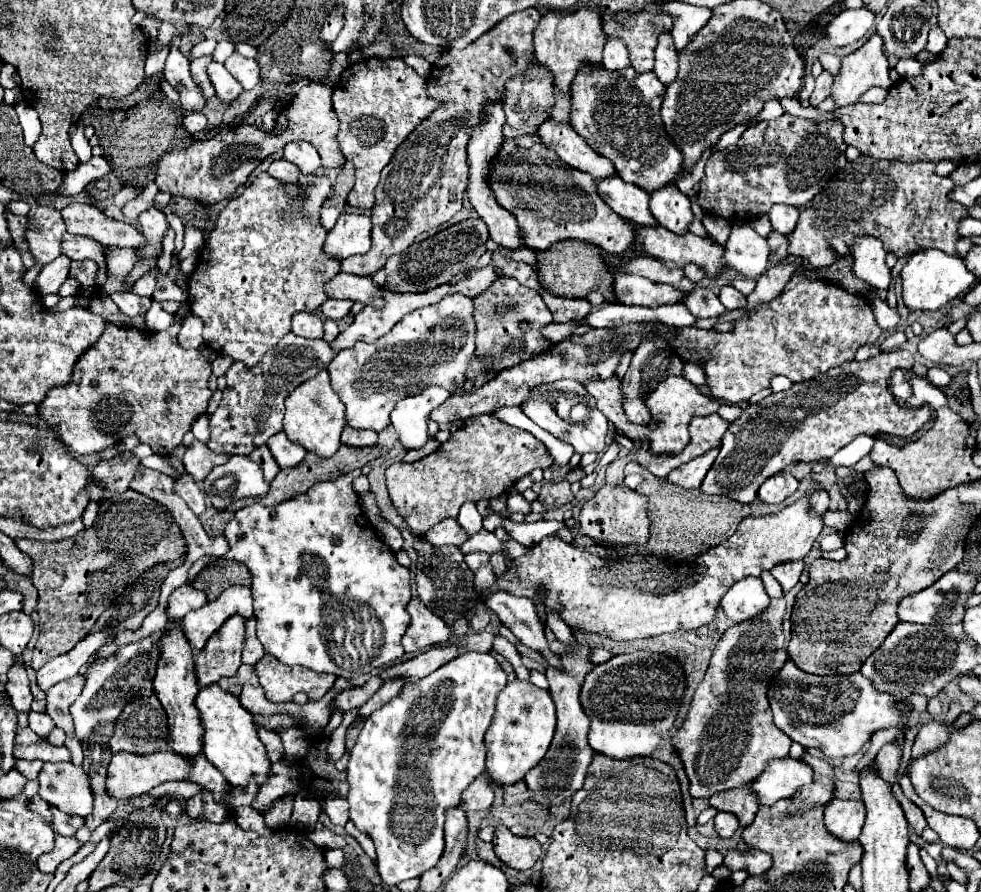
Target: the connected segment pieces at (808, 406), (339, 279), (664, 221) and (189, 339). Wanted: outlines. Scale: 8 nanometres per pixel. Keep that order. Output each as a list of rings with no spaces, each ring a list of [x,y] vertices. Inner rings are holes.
[[[893,350],[893,352],[881,352],[865,362],[851,360],[847,364],[841,364],[839,368],[827,370],[823,376],[817,376],[809,382],[797,382],[785,392],[769,394],[759,404],[749,406],[743,410],[741,418],[731,422],[727,428],[721,450],[717,460],[713,462],[711,470],[707,472],[701,490],[705,494],[725,494],[737,502],[749,504],[755,500],[759,486],[773,474],[781,472],[783,466],[791,462],[821,462],[831,458],[837,450],[847,446],[853,438],[859,434],[877,436],[877,434],[891,434],[899,438],[909,438],[917,430],[923,428],[923,424],[931,419],[932,410],[928,405],[923,405],[919,410],[909,411],[901,408],[893,394],[889,392],[887,380],[891,372],[896,369],[911,370],[913,368],[913,356],[907,350]]]
[[[339,272],[325,286],[325,290],[327,290],[329,298],[353,300],[353,302],[361,302],[365,306],[383,308],[381,288],[373,282],[371,276],[355,276],[355,274],[343,274],[343,272]]]
[[[673,184],[653,192],[649,208],[661,226],[677,234],[685,234],[689,230],[689,224],[693,222],[689,198]]]
[[[187,314],[181,326],[179,344],[183,348],[199,348],[203,344],[203,322],[195,314]]]

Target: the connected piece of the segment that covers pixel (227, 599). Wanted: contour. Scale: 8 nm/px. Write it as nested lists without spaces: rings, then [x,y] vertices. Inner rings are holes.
[[[231,586],[221,592],[221,596],[213,602],[207,602],[203,608],[189,612],[183,618],[183,632],[189,640],[189,644],[197,650],[203,648],[203,644],[211,638],[213,632],[217,632],[223,622],[235,614],[243,618],[253,616],[253,596],[251,590],[245,586]]]

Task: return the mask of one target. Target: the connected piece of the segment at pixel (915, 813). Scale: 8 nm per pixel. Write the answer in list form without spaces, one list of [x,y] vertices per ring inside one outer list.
[[[895,782],[893,784],[893,794],[895,794],[895,798],[899,800],[899,804],[901,804],[901,808],[903,808],[903,812],[905,812],[905,816],[907,816],[907,822],[909,822],[909,826],[917,832],[917,834],[921,834],[923,832],[923,828],[927,826],[927,822],[925,822],[925,816],[923,816],[923,812],[911,802],[911,800],[907,800],[907,796],[901,792],[901,786]]]

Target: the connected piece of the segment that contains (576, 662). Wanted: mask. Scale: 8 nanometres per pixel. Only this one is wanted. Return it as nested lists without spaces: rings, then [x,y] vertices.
[[[577,644],[571,652],[561,656],[563,670],[547,668],[545,676],[549,680],[549,694],[555,700],[555,710],[557,710],[557,728],[555,728],[555,738],[551,742],[551,748],[547,756],[527,772],[523,778],[527,788],[533,792],[533,800],[541,808],[553,808],[561,806],[569,796],[573,796],[581,786],[583,778],[587,774],[587,766],[591,764],[595,750],[587,742],[587,730],[589,730],[589,718],[585,716],[581,702],[579,702],[579,690],[583,676],[593,670],[593,664],[589,662],[589,646]]]

